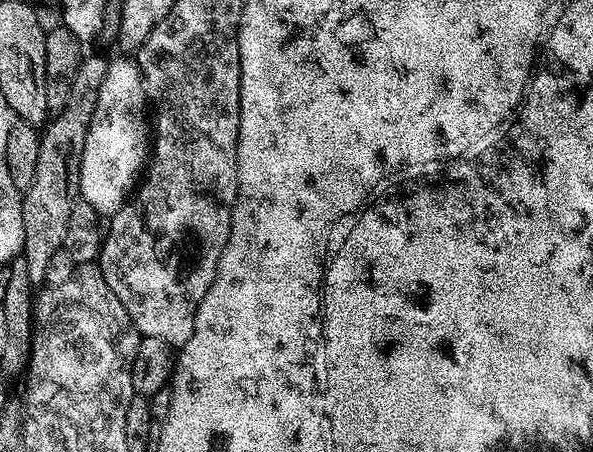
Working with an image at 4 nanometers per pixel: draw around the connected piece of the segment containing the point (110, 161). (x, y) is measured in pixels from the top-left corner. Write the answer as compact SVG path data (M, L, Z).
M130 57L111 58L107 75L101 83L101 92L97 92L97 108L93 108L93 120L85 136L85 152L81 152L81 172L79 173L79 193L82 201L93 204L101 216L110 216L123 207L129 195L134 191L149 161L149 118L143 115L145 91L143 77L138 65Z

